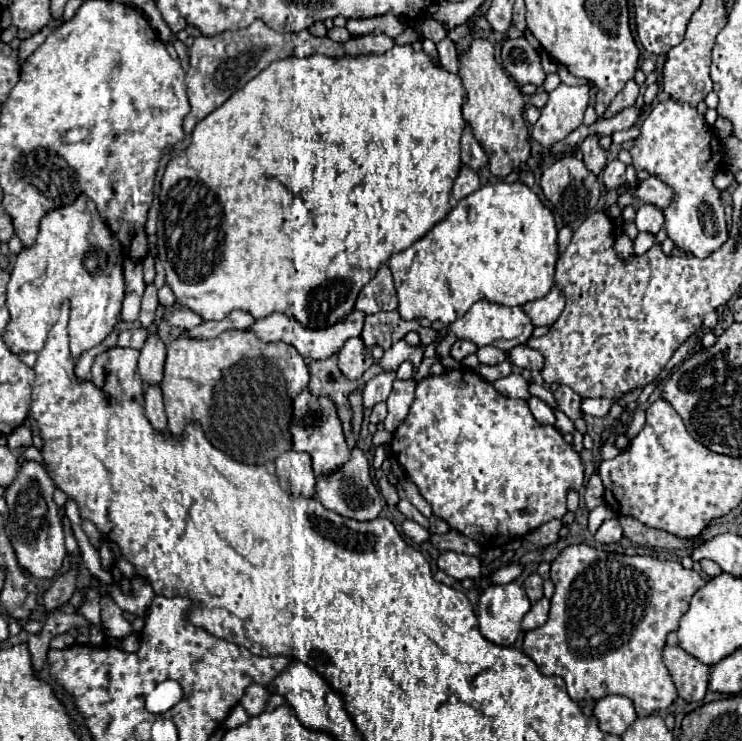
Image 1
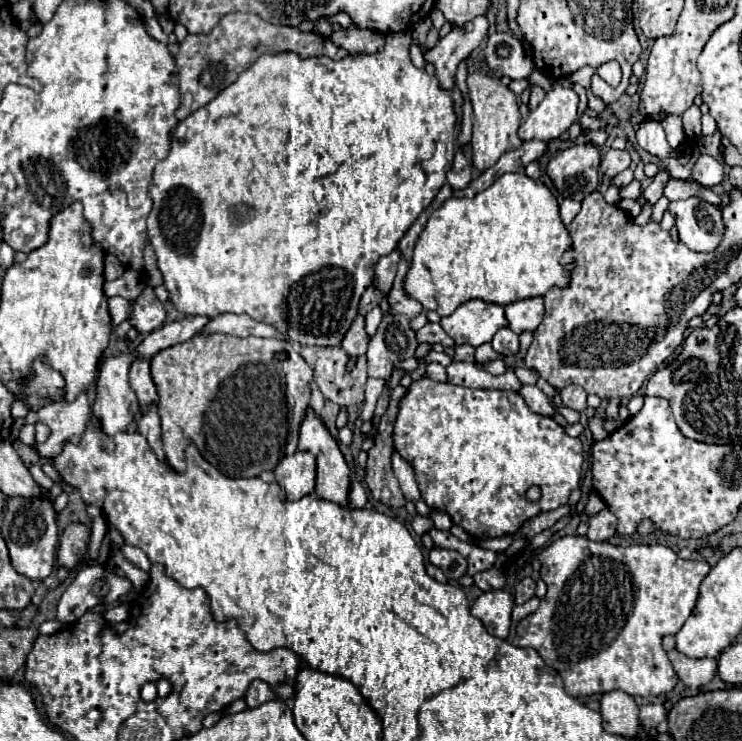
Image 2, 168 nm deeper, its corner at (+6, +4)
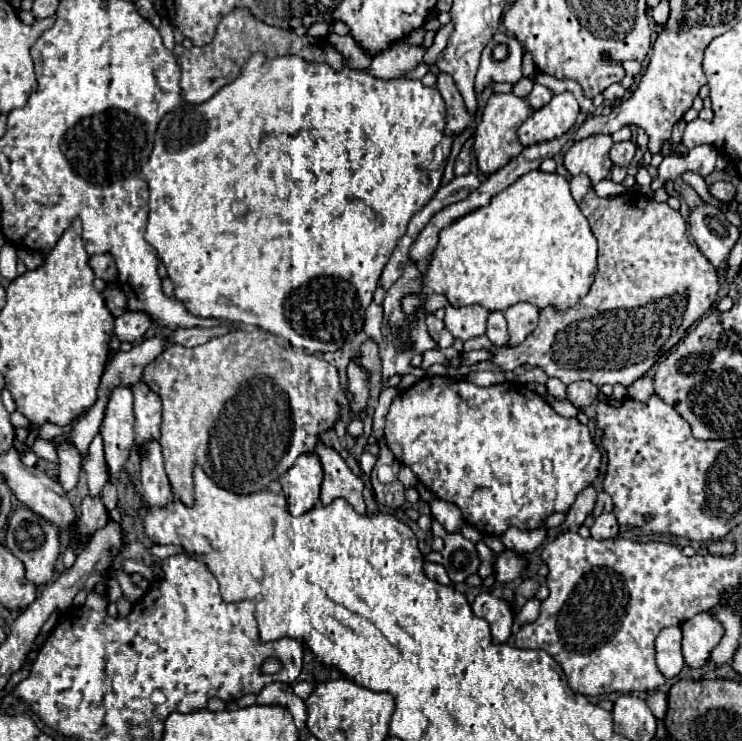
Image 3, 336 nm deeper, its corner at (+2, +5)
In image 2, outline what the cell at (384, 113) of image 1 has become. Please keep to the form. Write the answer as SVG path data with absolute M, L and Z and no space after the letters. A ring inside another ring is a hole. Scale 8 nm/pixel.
M399 32L399 34L387 34L387 40L385 40L385 48L381 52L375 52L375 54L349 54L345 56L343 60L331 60L327 56L315 56L315 58L301 58L297 56L295 52L281 52L281 54L263 54L255 64L251 64L245 72L239 74L237 82L233 82L229 88L225 88L217 98L213 98L207 106L199 108L197 112L193 112L191 116L187 116L185 120L181 120L177 124L177 128L173 130L173 144L171 144L171 152L165 160L161 160L157 166L155 166L155 172L153 172L153 180L151 180L151 186L149 186L149 194L153 198L153 210L147 218L147 228L149 228L149 242L153 244L155 248L155 254L157 254L157 264L159 264L159 270L165 278L165 288L169 292L169 298L173 302L173 306L183 312L183 314L203 314L203 316L219 316L219 314L225 314L225 312L233 312L233 314L249 314L251 318L255 320L261 320L261 322L269 322L269 324L275 324L281 332L287 332L289 338L293 342L299 342L299 344L305 344L305 346L331 346L331 344L339 344L345 336L345 332L349 330L351 322L355 320L357 316L357 304L363 296L363 292L371 286L373 282L373 268L377 264L377 260L381 256L387 256L389 252L393 252L399 244L399 240L405 236L405 232L409 230L409 226L417 220L417 216L431 204L431 200L437 196L437 192L443 188L445 184L445 172L439 172L439 174L427 174L423 170L423 160L431 158L433 150L435 150L435 144L441 141L446 144L455 142L455 122L457 122L457 116L455 116L455 110L453 110L453 98L451 98L451 90L443 90L439 86L439 80L431 74L427 74L425 70L421 68L415 68L411 58L409 58L409 46L411 46L411 34L407 32Z

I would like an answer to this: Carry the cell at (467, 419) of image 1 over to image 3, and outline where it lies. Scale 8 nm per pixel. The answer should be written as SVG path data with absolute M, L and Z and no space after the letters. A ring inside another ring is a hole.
M425 375L391 403L385 441L395 459L407 465L435 497L455 503L469 525L479 529L481 523L481 533L495 537L509 527L539 529L549 515L567 513L575 497L595 481L601 467L601 451L587 425L557 415L543 397L513 381L477 387L465 379Z

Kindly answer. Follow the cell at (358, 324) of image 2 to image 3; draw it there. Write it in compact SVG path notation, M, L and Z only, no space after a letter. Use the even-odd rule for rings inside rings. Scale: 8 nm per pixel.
M371 303L365 313L365 333L373 341L381 341L381 323L383 323L383 307Z

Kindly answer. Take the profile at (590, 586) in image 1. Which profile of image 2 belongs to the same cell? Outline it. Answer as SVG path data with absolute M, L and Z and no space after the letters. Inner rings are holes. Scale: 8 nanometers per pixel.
M563 536L553 540L539 552L539 560L547 594L537 612L519 622L513 640L515 646L537 650L539 656L561 674L569 696L623 690L629 696L651 698L675 688L677 674L669 664L661 638L665 634L677 634L695 608L697 588L711 570L705 560L681 560L671 548L661 544L623 548L609 542L591 542L585 536Z

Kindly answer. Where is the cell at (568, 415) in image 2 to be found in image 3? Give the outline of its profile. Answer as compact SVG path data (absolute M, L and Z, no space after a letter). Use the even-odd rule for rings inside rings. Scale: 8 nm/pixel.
M551 377L545 385L547 385L547 391L549 391L553 397L557 397L557 399L565 399L565 397L567 397L567 387L565 387L559 379Z

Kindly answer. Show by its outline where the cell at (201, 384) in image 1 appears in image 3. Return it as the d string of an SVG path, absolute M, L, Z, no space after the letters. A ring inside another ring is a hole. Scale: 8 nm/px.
M257 327L213 337L197 347L167 347L143 371L141 379L163 403L161 451L173 497L193 505L193 469L199 465L219 487L235 495L265 491L267 485L289 471L303 453L313 453L319 437L333 429L339 417L339 375L327 361L283 345L275 335Z

